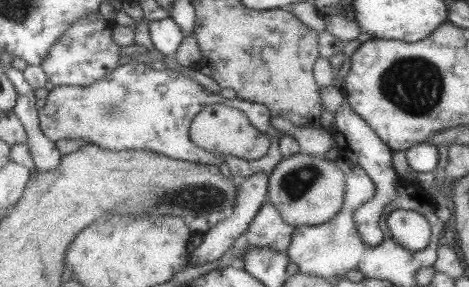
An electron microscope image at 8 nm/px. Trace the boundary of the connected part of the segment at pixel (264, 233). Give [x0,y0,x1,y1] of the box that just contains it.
[244,200,294,253]

